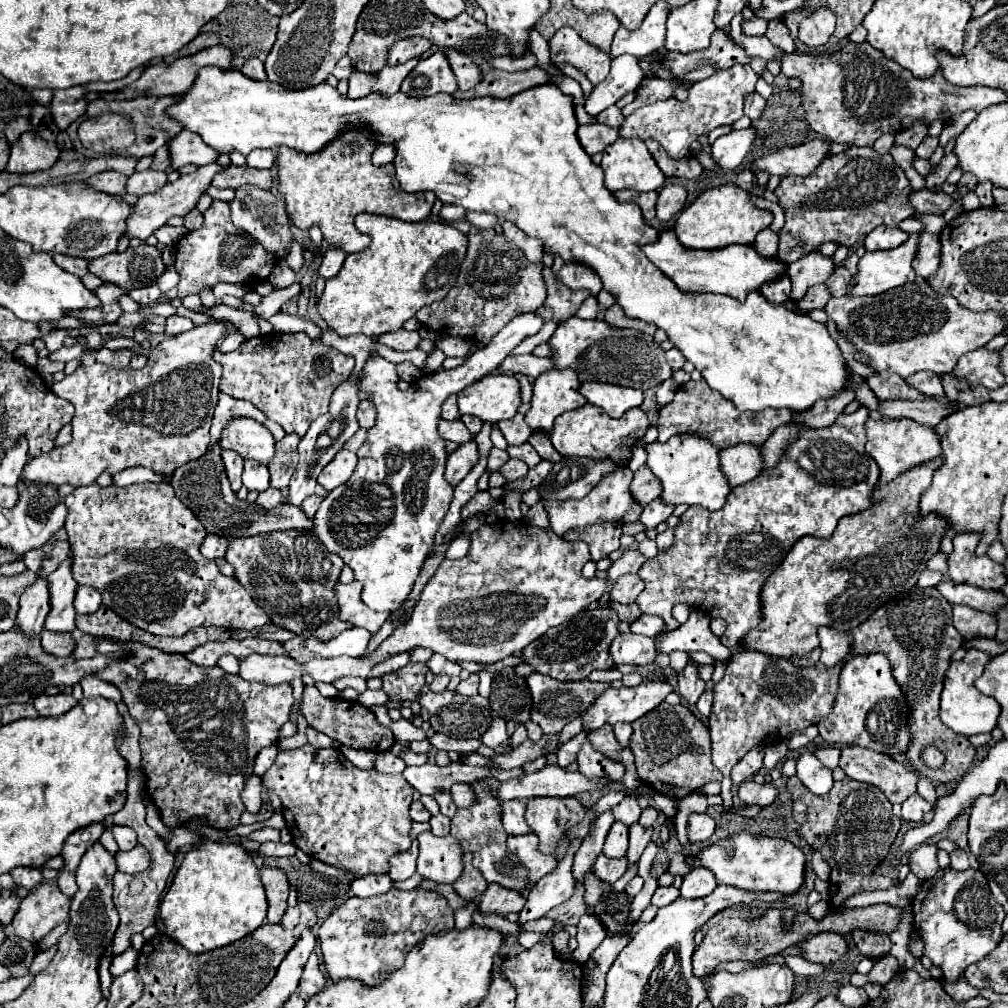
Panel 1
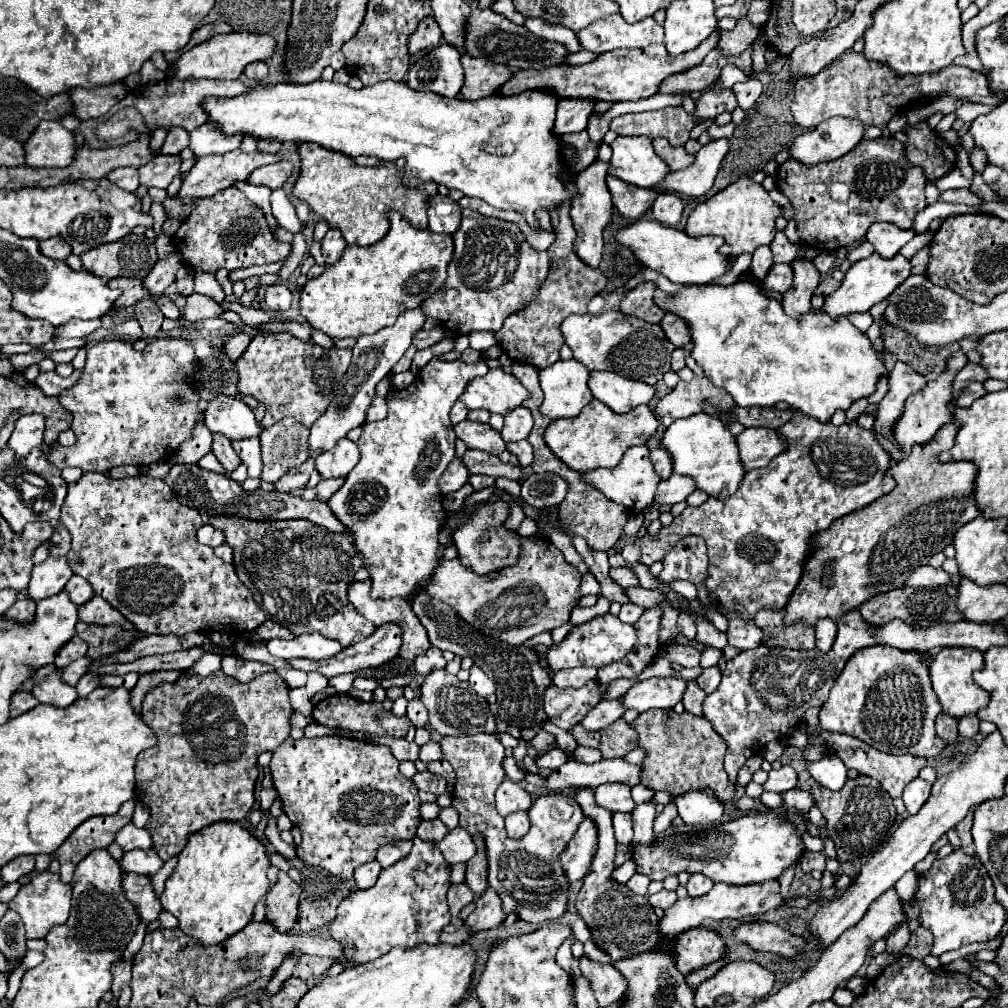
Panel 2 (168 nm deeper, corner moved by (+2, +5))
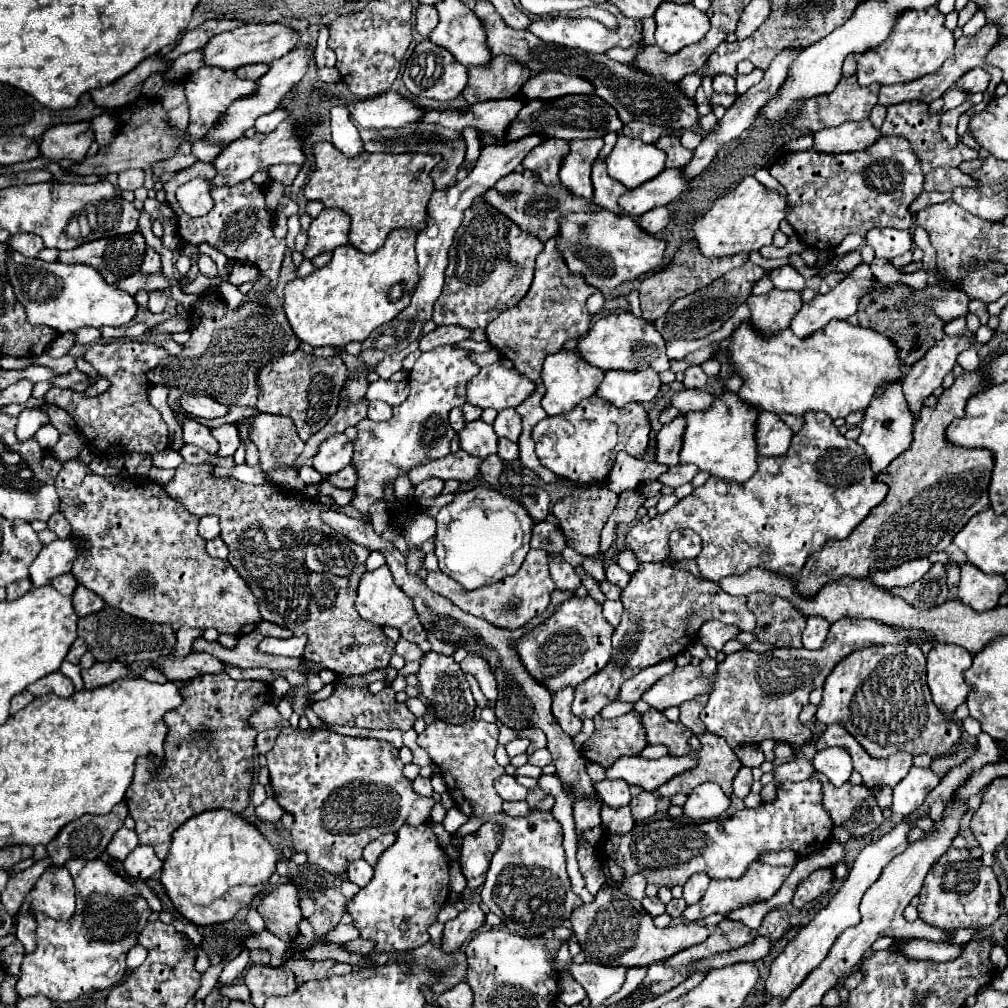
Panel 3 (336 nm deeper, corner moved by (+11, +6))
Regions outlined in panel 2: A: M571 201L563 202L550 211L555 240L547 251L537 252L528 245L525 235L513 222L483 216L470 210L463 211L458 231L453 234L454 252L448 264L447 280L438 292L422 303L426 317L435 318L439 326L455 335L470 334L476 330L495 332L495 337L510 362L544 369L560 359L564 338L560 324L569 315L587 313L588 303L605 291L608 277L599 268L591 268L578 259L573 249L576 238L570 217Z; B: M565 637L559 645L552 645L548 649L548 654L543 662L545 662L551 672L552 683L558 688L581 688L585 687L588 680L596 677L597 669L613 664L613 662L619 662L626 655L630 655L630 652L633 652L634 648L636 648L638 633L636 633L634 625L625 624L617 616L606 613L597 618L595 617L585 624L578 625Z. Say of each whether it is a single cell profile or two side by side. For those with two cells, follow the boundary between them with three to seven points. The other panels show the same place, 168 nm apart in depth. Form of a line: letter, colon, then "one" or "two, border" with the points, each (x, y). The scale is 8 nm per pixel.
A: two, border (547, 251), (549, 269), (538, 289), (537, 295), (524, 307), (514, 311), (495, 333)
B: two, border (596, 669), (585, 664), (551, 672)

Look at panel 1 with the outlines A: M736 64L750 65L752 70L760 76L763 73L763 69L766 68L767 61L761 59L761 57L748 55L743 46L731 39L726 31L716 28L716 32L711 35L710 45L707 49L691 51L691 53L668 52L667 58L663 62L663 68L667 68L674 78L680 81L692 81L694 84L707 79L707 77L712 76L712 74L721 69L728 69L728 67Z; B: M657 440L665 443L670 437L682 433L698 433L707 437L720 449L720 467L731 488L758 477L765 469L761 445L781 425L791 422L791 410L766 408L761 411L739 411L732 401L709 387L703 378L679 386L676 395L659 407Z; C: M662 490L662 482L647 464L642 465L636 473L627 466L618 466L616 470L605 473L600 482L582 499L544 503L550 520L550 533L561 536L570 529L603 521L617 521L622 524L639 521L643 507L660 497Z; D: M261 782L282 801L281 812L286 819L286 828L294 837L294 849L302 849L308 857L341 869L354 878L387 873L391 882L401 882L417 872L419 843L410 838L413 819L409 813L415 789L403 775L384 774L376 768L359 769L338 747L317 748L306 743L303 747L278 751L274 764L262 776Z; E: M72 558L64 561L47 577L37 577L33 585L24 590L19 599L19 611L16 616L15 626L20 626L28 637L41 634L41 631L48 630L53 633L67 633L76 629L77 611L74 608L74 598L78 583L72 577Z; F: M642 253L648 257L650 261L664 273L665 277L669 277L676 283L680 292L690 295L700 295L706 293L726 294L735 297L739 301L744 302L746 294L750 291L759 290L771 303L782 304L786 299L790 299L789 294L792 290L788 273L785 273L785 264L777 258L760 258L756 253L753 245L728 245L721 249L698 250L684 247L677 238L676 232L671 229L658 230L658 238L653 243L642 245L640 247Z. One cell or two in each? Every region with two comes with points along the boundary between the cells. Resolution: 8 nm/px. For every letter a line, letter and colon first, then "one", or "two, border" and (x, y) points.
A: one
B: two, border (760, 446), (753, 443), (740, 442), (720, 450)
C: two, border (635, 473), (631, 479), (629, 489), (642, 507)
D: two, border (412, 840), (406, 850), (396, 852), (387, 860), (387, 873)
E: two, border (47, 577), (47, 583), (51, 589), (51, 603), (50, 609), (45, 616), (45, 629)
F: two, border (784, 273), (766, 281), (760, 289)

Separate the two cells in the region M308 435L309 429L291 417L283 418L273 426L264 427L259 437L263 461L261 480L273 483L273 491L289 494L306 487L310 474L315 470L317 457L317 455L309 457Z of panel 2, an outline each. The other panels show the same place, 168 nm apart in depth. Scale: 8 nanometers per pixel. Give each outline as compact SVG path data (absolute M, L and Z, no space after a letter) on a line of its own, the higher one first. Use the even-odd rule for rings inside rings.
M287 417L270 427L264 427L259 440L263 469L261 480L277 482L289 470L301 466L309 458L309 429Z
M312 455L306 462L301 464L301 466L289 470L288 473L281 476L277 482L273 482L273 491L289 494L294 490L305 488L311 476L310 474L315 470L316 457L317 455Z

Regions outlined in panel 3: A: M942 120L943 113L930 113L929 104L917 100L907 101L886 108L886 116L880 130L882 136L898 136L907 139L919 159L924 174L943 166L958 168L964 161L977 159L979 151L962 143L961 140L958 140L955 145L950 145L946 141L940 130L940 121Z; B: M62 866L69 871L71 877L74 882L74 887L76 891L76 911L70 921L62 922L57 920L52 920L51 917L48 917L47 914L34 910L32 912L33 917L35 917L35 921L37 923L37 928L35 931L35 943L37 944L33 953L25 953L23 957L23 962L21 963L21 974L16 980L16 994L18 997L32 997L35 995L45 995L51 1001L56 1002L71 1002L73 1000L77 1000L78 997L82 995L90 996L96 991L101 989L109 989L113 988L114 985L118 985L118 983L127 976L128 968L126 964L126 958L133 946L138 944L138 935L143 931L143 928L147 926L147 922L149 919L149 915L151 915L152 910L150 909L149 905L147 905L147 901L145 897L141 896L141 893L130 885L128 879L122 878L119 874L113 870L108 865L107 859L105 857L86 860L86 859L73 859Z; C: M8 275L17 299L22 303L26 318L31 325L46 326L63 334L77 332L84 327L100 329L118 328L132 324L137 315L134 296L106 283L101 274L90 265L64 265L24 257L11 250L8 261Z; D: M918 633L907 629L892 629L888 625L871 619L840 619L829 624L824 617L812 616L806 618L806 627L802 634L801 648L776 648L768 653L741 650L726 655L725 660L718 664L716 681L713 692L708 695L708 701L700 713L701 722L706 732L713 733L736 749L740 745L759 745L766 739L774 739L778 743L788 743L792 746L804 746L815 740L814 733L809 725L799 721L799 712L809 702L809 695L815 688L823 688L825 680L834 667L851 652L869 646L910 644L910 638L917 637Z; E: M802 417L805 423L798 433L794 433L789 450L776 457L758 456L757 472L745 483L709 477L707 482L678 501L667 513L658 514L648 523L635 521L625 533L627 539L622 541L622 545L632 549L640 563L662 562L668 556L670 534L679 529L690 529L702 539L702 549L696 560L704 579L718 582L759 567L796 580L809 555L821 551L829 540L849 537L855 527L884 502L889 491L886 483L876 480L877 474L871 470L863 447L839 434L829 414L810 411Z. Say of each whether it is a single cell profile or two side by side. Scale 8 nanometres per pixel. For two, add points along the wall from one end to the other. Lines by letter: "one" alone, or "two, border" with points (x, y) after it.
A: one
B: one
C: one
D: two, border (830, 624), (821, 646), (817, 649), (805, 649), (803, 646)
E: one

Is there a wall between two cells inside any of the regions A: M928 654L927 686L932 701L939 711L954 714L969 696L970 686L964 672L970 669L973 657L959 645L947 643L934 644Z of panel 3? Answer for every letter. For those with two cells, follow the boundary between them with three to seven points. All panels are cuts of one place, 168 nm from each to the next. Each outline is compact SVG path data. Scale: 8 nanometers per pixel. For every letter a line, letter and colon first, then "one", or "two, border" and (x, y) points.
A: one

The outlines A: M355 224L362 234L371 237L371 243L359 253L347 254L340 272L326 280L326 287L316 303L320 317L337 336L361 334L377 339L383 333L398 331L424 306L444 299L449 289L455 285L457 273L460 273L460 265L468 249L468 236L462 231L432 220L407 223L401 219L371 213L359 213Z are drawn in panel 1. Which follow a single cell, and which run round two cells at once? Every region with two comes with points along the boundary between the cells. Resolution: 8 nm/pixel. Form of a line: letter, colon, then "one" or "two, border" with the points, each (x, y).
A: one

